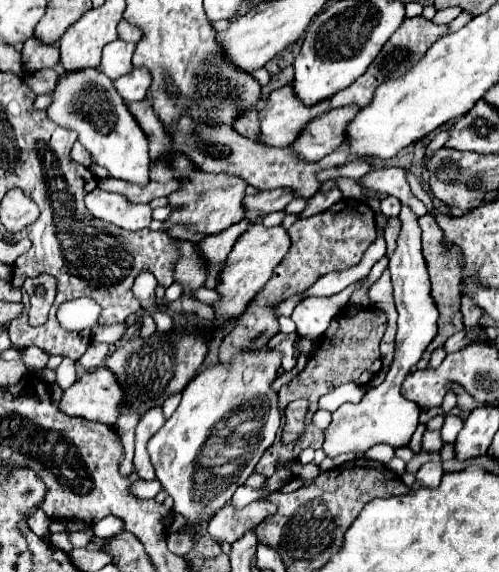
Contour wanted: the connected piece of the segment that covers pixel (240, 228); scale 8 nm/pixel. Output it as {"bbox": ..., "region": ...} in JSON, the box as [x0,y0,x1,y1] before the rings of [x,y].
{"bbox":[198,221,250,289],"region":[[[240,221],[236,225],[232,225],[230,229],[218,233],[218,235],[210,235],[204,237],[198,243],[198,249],[202,249],[202,257],[206,257],[206,261],[210,261],[210,275],[206,277],[206,287],[214,289],[218,283],[218,275],[222,271],[222,265],[228,257],[228,253],[232,251],[236,239],[250,227],[250,221]]]}

